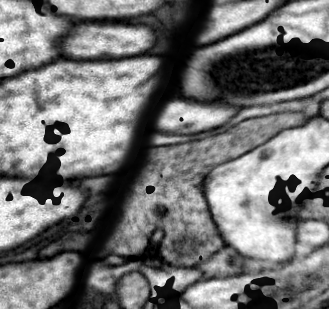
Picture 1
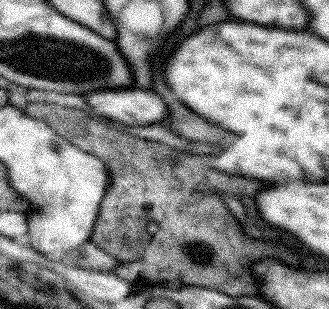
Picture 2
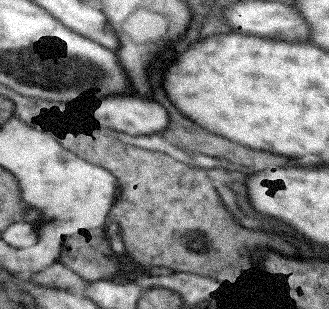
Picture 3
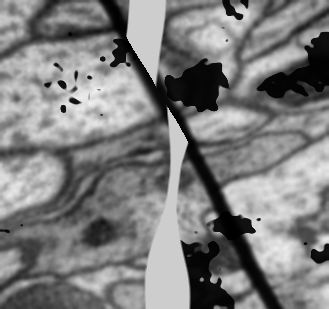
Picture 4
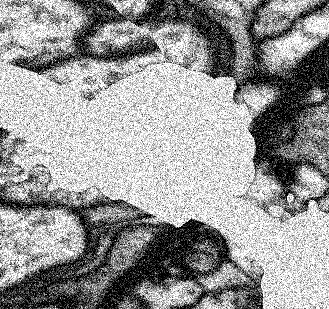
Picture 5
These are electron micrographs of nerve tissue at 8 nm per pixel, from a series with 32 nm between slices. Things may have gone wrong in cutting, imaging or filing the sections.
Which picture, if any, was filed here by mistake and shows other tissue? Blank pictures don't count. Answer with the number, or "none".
none

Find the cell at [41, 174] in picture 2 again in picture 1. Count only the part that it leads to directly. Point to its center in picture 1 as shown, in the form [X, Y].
[253, 193]

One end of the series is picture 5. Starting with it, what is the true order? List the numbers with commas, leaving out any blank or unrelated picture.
5, 4, 3, 2, 1

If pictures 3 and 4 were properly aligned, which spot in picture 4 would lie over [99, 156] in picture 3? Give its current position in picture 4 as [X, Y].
[238, 169]

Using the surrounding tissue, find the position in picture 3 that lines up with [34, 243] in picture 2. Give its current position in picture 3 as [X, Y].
[0, 263]

